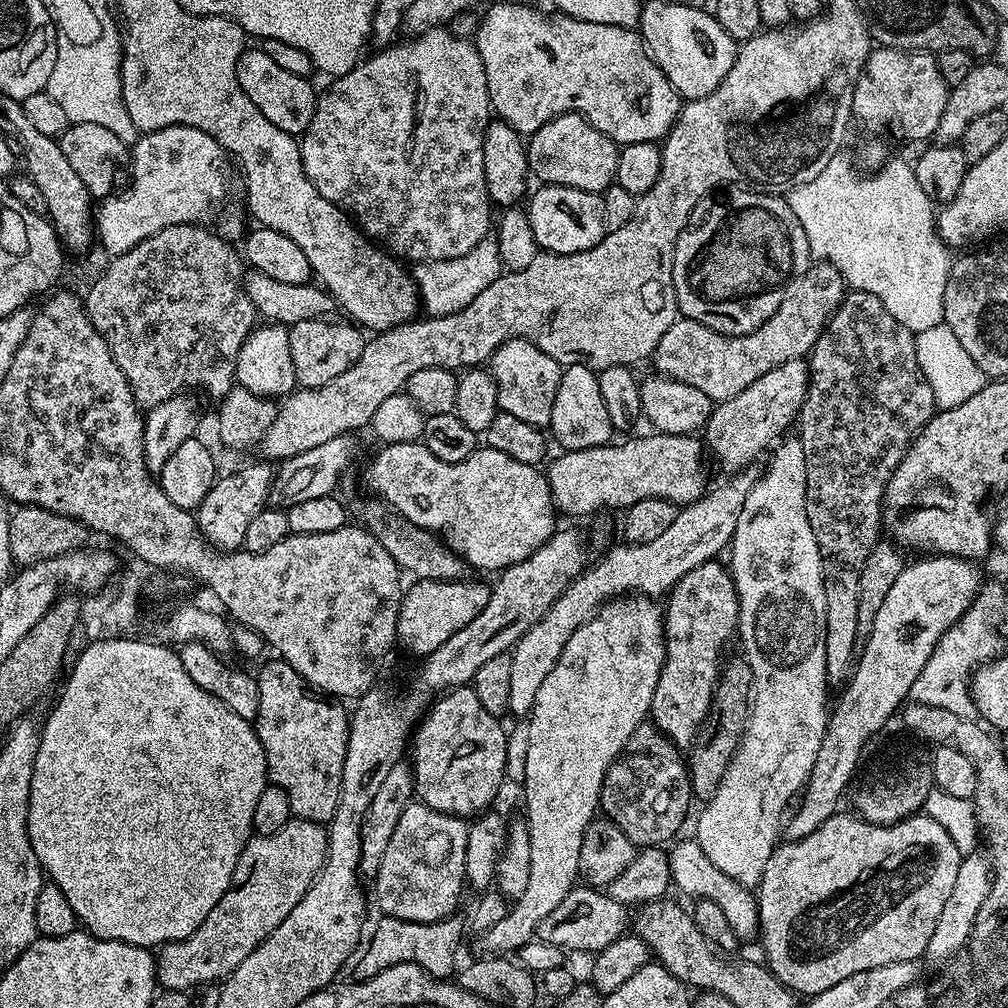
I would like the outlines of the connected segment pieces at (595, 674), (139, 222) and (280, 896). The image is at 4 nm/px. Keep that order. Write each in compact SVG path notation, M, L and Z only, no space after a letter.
M624 594L619 598L613 598L601 604L599 610L589 618L566 642L562 654L556 659L554 670L546 674L542 684L538 686L538 694L534 694L534 706L527 721L530 730L530 747L526 750L526 774L522 781L524 787L524 813L523 819L528 826L530 834L530 878L526 882L526 890L509 907L507 914L492 928L487 928L485 932L479 933L481 953L484 954L515 954L520 947L534 939L537 935L542 918L566 898L566 894L577 887L580 871L578 870L578 854L582 854L582 838L586 834L588 824L597 815L600 806L600 791L604 785L604 776L610 770L610 766L618 759L623 752L628 739L638 730L640 724L649 719L652 710L652 699L654 698L654 686L658 686L658 678L662 674L664 665L664 614L661 605L651 596L643 594Z
M179 124L143 133L130 148L132 181L115 194L103 197L104 205L99 205L95 213L99 243L104 243L108 254L119 254L171 224L207 221L204 219L215 210L228 184L224 159L226 153L220 143L197 128Z
M289 820L278 834L253 835L238 858L232 885L218 906L206 914L206 922L185 940L163 945L156 956L156 979L161 989L186 992L223 981L298 906L320 874L328 853L328 830L309 820Z

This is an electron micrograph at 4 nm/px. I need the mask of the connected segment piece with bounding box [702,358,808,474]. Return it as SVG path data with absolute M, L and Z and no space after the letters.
M801 358L790 362L782 362L778 366L774 366L774 370L762 374L762 378L750 382L750 386L746 386L746 390L742 390L742 394L734 394L734 398L719 401L713 407L710 418L702 429L702 440L710 456L710 451L712 451L713 458L720 463L721 470L728 472L724 474L743 472L745 468L753 463L752 459L763 448L769 447L768 449L771 449L787 433L784 431L787 430L791 422L793 425L793 422L799 417L800 407L804 404L807 393L808 360Z

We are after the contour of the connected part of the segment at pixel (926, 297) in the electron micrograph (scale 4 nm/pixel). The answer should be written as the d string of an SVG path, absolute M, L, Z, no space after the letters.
M838 154L834 158L830 158L830 163L816 178L810 178L810 182L803 183L802 186L792 189L786 198L791 210L794 211L794 216L798 218L798 222L802 223L802 228L806 232L806 242L811 259L816 262L833 264L844 275L845 285L849 289L865 292L866 294L874 294L874 298L878 298L882 302L882 306L886 306L886 310L890 310L890 314L894 314L894 318L898 318L898 322L902 322L902 326L906 326L914 334L922 330L930 330L930 326L938 326L944 323L946 282L952 273L954 256L948 245L941 240L940 233L936 230L937 213L934 211L934 201L928 197L926 190L922 190L922 186L918 186L915 167L909 161L907 164L904 160L892 158L881 164L871 174L864 174L868 176L859 176L852 169L851 158L844 155Z

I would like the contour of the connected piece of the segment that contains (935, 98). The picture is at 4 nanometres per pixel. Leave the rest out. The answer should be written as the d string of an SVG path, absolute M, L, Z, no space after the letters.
M876 46L856 80L852 115L864 128L892 132L904 140L931 141L938 130L938 122L942 122L949 91L950 86L946 78L942 78L933 53Z

